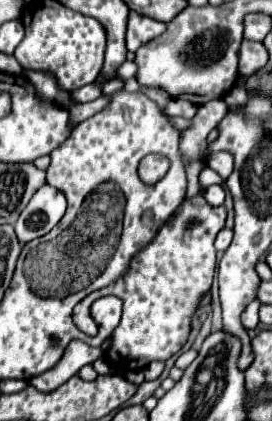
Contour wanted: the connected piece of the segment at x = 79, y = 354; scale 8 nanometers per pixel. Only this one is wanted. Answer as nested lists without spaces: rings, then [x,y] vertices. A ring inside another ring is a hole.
[[[80,340],[70,341],[62,355],[62,359],[52,369],[32,377],[30,381],[36,383],[38,391],[50,393],[52,389],[60,387],[62,383],[77,374],[83,366],[92,364],[102,354],[103,351],[100,347],[91,347]]]

